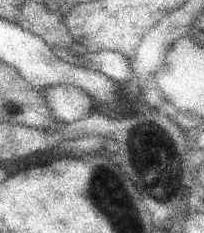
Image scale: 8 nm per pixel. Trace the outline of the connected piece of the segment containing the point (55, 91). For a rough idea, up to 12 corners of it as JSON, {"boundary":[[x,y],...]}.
{"boundary":[[72,84],[39,91],[57,121],[80,121],[96,109]]}

